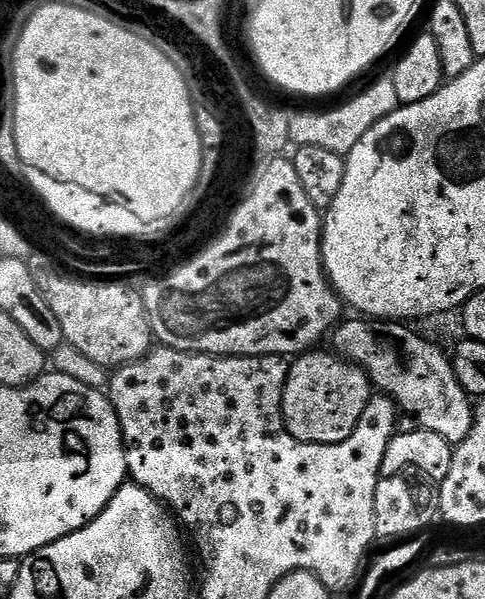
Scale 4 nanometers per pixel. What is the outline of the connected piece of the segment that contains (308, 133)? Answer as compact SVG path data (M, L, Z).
M391 78L379 80L365 92L335 110L321 114L292 113L289 119L290 143L296 147L325 148L344 156L355 148L364 133L369 132L379 120L385 119L391 112L397 110L400 104L393 80Z

